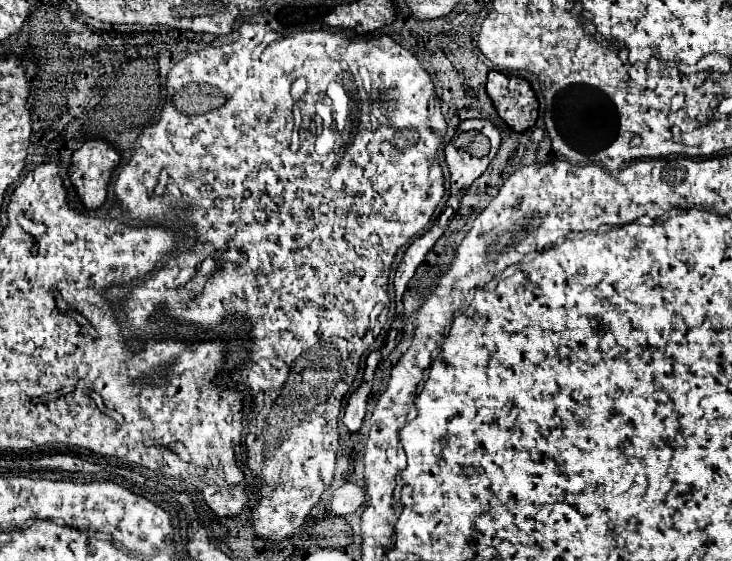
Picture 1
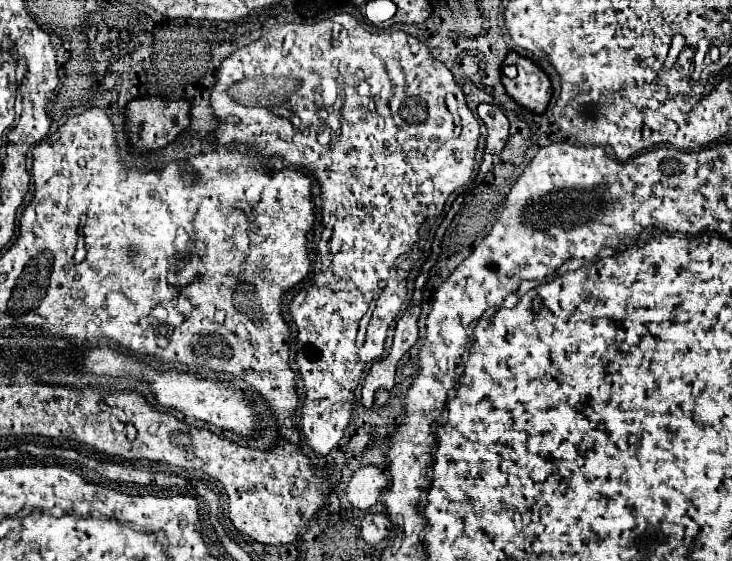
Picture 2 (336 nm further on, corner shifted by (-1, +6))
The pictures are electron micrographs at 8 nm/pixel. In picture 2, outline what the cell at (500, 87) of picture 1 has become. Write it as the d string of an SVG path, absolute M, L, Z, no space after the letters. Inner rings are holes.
M517 52L507 54L505 66L517 68L515 78L501 74L501 80L503 80L507 94L523 108L537 112L537 114L543 114L549 100L551 100L551 94L553 94L549 76L533 60L523 58Z

